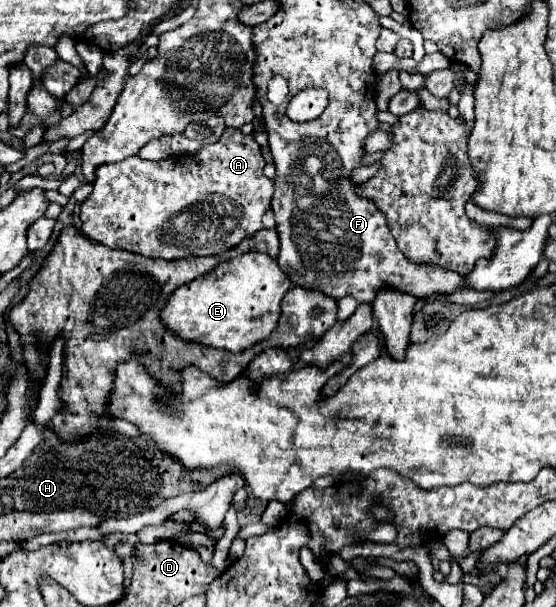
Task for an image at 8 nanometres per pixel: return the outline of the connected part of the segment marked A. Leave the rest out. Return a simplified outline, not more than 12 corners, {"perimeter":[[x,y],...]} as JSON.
{"perimeter":[[259,144],[101,166],[81,232],[145,258],[263,228]]}

